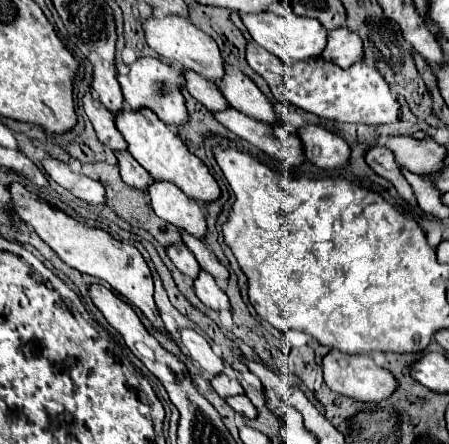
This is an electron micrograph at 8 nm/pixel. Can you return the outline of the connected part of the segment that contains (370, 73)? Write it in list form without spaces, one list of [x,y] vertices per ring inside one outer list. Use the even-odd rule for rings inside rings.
[[[248,41],[246,59],[248,65],[270,85],[274,97],[290,101],[292,105],[302,107],[304,111],[310,111],[322,119],[364,125],[394,123],[400,119],[400,103],[392,97],[388,83],[374,67],[368,67],[366,63],[352,65],[346,71],[334,63],[316,59],[284,63],[280,57],[274,57],[254,41]]]

